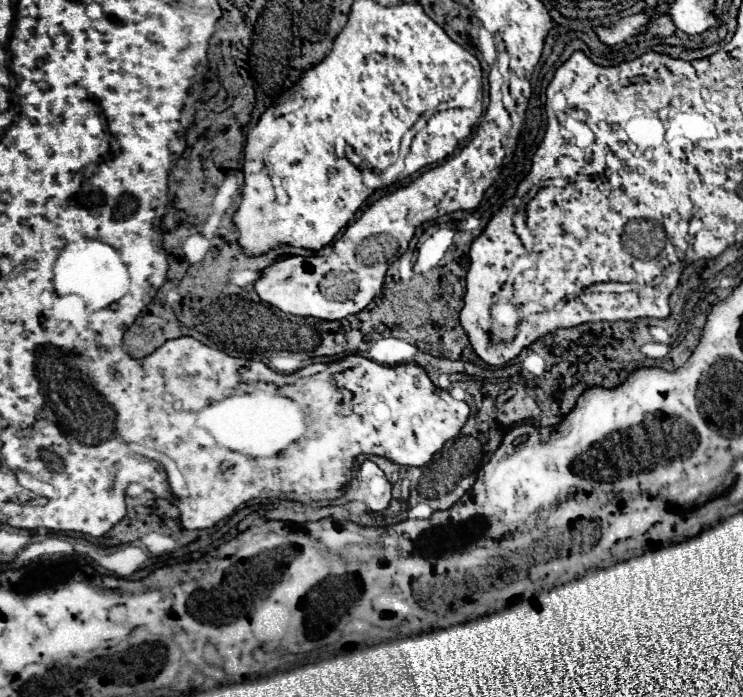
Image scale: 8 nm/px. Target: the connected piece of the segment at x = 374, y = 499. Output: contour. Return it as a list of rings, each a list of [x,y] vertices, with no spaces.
[[[364,460],[360,466],[358,490],[370,510],[380,512],[380,510],[388,508],[392,484],[388,482],[386,474],[378,468],[378,464],[374,464],[372,460]]]

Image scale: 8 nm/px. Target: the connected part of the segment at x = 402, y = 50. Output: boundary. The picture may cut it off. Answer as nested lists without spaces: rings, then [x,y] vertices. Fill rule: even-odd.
[[[424,10],[422,12],[394,12],[394,18],[366,18],[366,20],[368,20],[368,28],[372,30],[372,34],[358,34],[356,38],[336,38],[336,48],[332,48],[332,52],[318,66],[308,70],[304,74],[304,78],[300,80],[300,84],[286,96],[290,100],[284,102],[284,108],[278,110],[276,116],[272,116],[276,120],[260,120],[254,128],[250,128],[246,148],[276,148],[276,150],[274,150],[274,154],[270,154],[272,150],[260,150],[260,154],[244,154],[244,190],[242,190],[242,204],[240,204],[238,212],[234,214],[234,224],[240,232],[238,242],[240,242],[242,250],[248,256],[264,254],[264,252],[268,252],[270,248],[274,248],[278,244],[292,244],[292,246],[306,246],[306,248],[312,248],[312,250],[320,250],[322,246],[332,242],[332,238],[354,218],[356,210],[372,194],[370,188],[375,188],[375,190],[385,189],[398,181],[405,170],[409,176],[418,172],[420,168],[428,166],[428,164],[436,164],[436,162],[444,160],[446,156],[450,156],[456,150],[456,146],[462,140],[466,140],[472,134],[472,130],[474,130],[474,126],[476,126],[476,122],[482,114],[482,82],[480,82],[480,62],[478,62],[478,58],[472,56],[468,50],[460,50],[460,46],[456,42],[452,42],[448,38],[448,34],[436,22],[432,22],[430,16],[426,16]],[[468,80],[480,82],[480,86],[474,86],[474,90],[472,90],[472,108],[452,108],[450,104],[452,104],[454,96],[458,94],[458,90]],[[352,148],[364,158],[368,168],[378,170],[378,172],[384,170],[386,166],[388,168],[381,173],[369,171],[363,166],[362,159]]]

